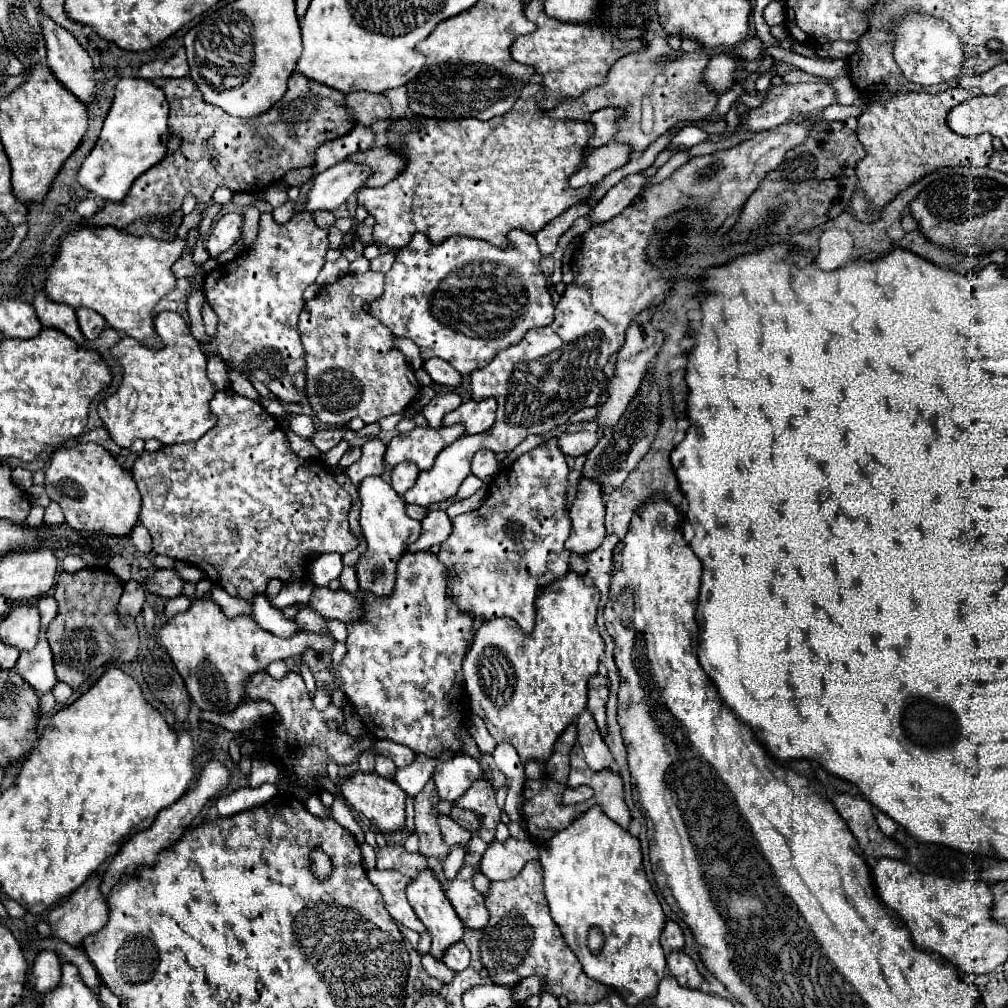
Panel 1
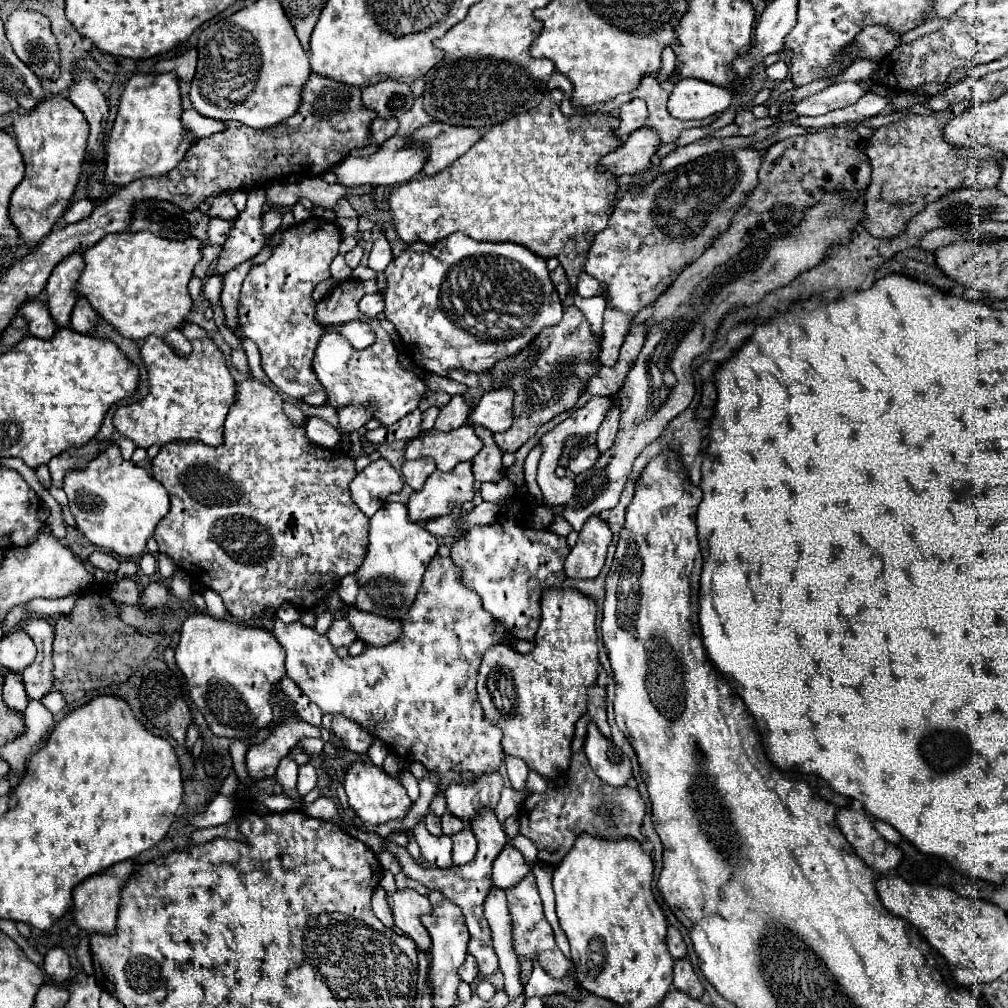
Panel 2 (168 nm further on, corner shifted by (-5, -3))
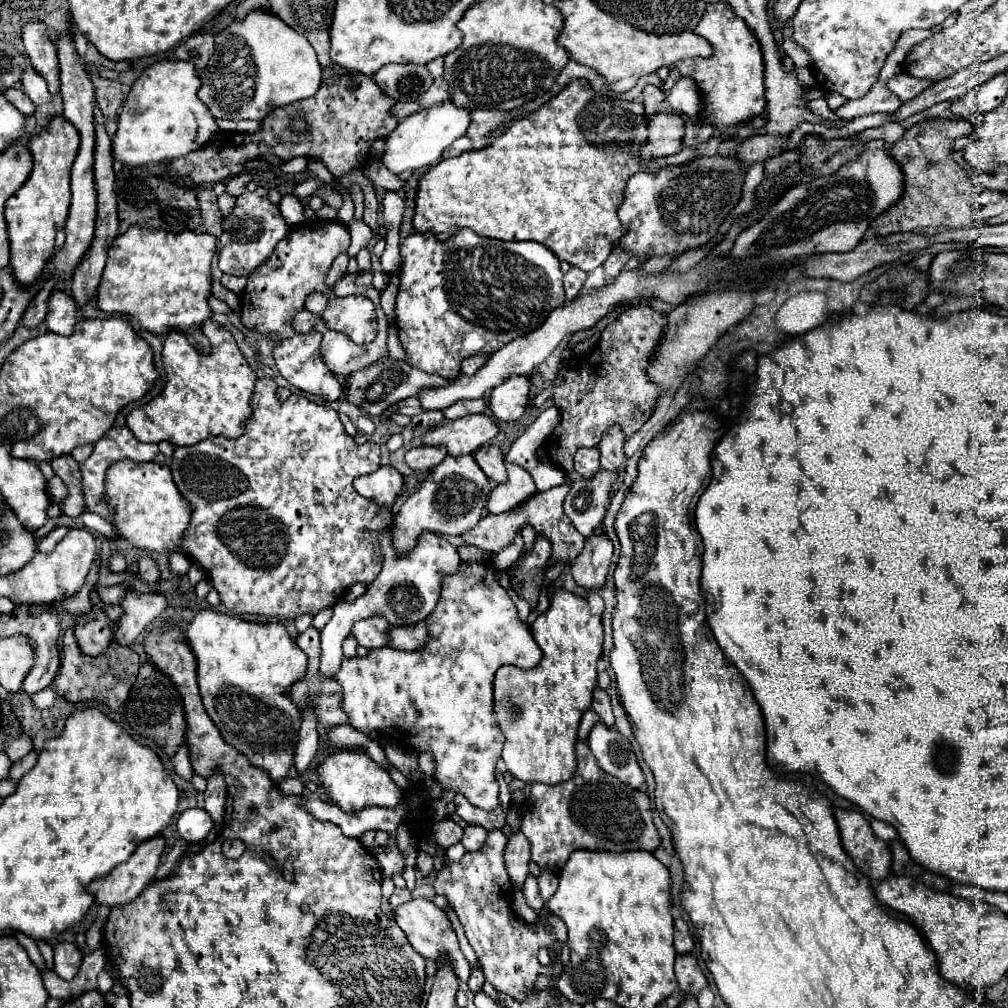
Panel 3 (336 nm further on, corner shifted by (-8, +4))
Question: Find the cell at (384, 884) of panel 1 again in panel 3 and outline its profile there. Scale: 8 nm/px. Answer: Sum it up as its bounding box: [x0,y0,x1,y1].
[395,896,471,982]

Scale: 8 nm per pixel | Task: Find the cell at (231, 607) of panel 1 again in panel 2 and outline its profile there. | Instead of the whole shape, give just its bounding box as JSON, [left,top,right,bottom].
[204,589,228,619]

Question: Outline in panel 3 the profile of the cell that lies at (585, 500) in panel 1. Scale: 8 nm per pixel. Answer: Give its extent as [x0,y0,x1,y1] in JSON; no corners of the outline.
[571,534,613,588]

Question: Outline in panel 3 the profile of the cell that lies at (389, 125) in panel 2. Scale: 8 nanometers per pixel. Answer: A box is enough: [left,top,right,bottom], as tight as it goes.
[391,102,419,120]

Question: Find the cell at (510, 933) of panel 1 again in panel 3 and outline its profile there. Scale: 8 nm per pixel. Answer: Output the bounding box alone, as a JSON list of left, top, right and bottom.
[523,876,543,912]

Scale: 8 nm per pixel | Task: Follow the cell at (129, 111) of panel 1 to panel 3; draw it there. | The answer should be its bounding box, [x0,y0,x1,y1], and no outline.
[113,60,219,166]

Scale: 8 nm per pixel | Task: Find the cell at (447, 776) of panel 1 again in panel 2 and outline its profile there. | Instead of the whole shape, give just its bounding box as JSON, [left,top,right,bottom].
[446,773,504,823]

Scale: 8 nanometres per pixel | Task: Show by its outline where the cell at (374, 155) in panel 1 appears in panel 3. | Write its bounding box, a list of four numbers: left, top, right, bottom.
[467,110,511,148]

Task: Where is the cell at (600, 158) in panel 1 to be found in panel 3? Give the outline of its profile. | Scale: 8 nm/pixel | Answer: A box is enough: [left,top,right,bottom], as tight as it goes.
[639,112,683,160]

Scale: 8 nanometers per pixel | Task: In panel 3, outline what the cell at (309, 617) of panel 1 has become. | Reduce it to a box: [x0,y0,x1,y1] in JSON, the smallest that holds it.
[351,616,387,648]

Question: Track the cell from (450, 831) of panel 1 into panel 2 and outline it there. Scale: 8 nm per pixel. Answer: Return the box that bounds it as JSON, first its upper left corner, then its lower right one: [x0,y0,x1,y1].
[452,825,476,865]

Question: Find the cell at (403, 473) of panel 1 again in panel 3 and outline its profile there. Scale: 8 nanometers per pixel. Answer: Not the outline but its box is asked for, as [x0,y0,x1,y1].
[405,446,447,474]

